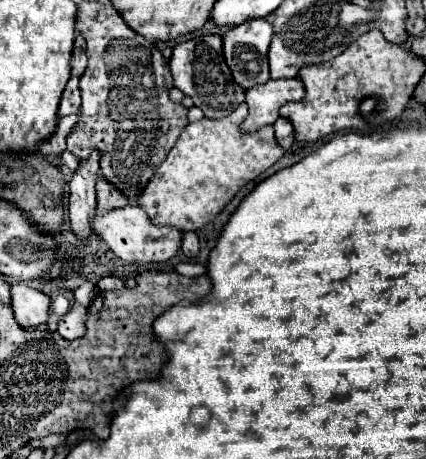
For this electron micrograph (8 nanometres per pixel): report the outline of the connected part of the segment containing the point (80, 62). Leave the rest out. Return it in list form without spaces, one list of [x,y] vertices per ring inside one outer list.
[[[77,34],[75,36],[75,48],[73,48],[73,58],[71,58],[71,74],[79,76],[87,68],[87,56],[85,56],[85,40]]]

